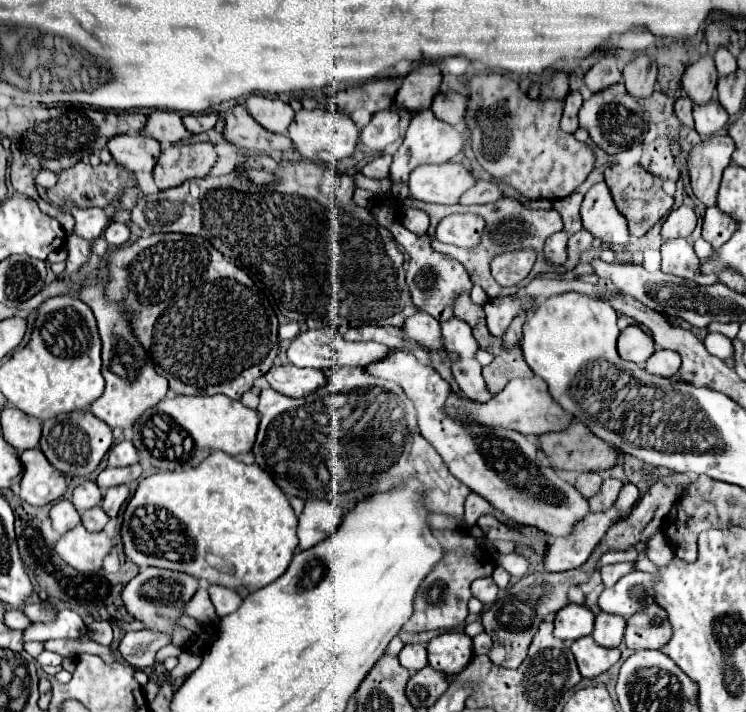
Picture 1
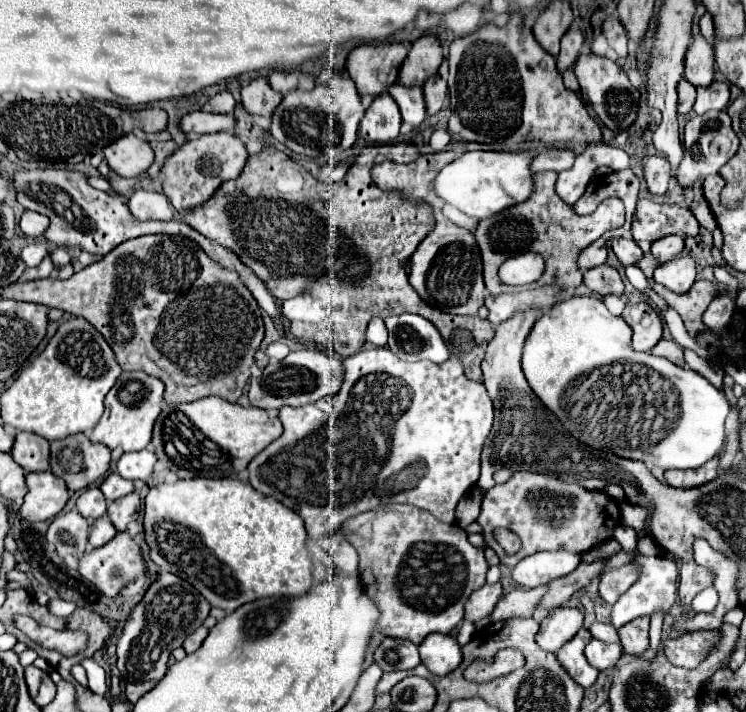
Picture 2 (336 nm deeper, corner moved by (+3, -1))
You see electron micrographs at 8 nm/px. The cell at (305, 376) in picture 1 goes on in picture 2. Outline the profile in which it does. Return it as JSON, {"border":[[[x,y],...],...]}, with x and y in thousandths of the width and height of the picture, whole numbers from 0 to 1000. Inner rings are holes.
{"border":[[[406,490],[406,493],[387,496],[379,507],[363,504],[361,513],[353,518],[353,527],[345,532],[336,532],[334,563],[339,572],[350,572],[350,574],[374,574],[379,569],[401,572],[452,552],[457,538],[460,538],[457,504],[425,490],[420,493]]]}

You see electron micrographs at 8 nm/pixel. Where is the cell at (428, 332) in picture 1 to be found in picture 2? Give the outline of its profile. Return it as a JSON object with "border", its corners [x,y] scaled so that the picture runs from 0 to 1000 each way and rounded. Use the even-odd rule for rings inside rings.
{"border":[[[540,440],[535,445],[516,448],[521,465],[519,487],[540,507],[575,504],[594,510],[602,504],[602,490],[586,465],[586,459],[564,442]]]}

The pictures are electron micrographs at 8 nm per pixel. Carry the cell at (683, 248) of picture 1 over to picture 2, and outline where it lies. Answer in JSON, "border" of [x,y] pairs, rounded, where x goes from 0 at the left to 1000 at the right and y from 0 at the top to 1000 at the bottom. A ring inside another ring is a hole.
{"border":[[[908,358],[902,367],[894,367],[878,378],[878,397],[891,400],[902,412],[921,412],[932,397],[932,389],[934,389],[934,372],[924,358]]]}

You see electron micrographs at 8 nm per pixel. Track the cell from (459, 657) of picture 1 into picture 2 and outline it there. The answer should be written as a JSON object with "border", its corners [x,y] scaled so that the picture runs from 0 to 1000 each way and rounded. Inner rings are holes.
{"border":[[[578,889],[570,895],[570,900],[562,906],[564,931],[583,948],[597,948],[613,940],[618,931],[618,909],[607,892],[591,892]]]}

